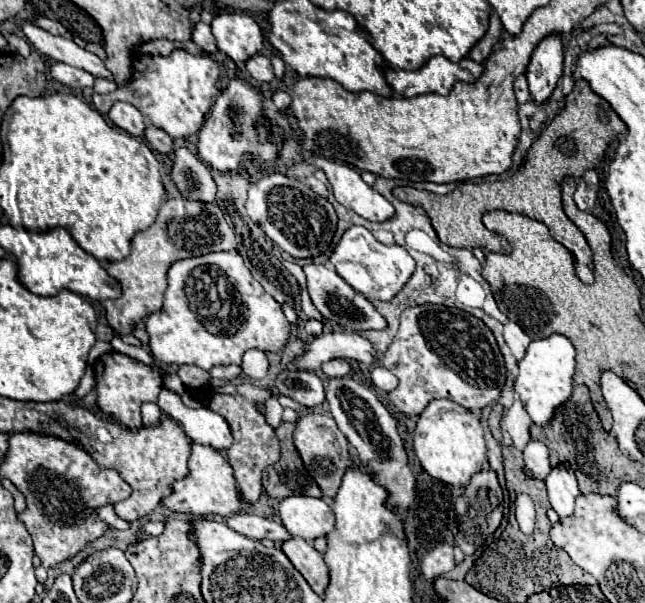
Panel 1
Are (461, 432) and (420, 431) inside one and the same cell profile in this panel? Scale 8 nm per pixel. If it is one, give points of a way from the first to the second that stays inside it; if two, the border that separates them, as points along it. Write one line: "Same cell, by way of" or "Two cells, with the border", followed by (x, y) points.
Same cell, by way of (443, 432)

